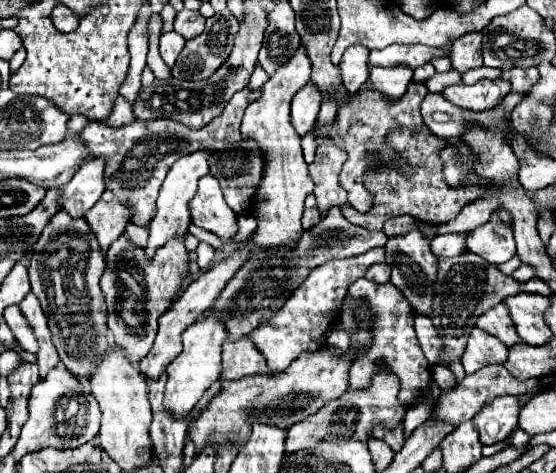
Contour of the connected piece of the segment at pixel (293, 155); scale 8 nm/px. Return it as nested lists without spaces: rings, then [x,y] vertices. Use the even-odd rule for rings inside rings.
[[[299,48],[297,56],[293,56],[289,62],[283,64],[261,88],[261,96],[251,102],[245,110],[243,124],[241,124],[241,136],[243,140],[255,140],[261,146],[265,168],[261,182],[255,190],[255,212],[257,212],[257,230],[251,234],[251,242],[255,242],[261,248],[281,246],[281,244],[293,244],[297,236],[303,232],[301,228],[301,216],[303,216],[303,202],[307,194],[313,192],[313,182],[307,172],[307,164],[303,160],[301,152],[301,138],[293,130],[289,122],[289,104],[311,76],[311,62],[305,56],[305,50]]]

